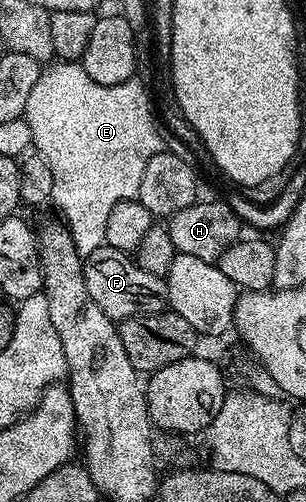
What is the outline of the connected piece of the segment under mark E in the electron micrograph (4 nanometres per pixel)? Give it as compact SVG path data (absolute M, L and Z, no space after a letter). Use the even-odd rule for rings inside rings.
M59 60L43 68L40 79L36 79L36 85L28 94L24 119L30 128L33 148L46 160L47 167L52 171L52 205L58 208L57 216L64 222L72 243L83 255L106 244L104 227L107 226L112 207L116 207L116 203L121 201L133 201L137 198L140 179L144 179L144 167L148 167L148 159L164 149L163 130L152 108L151 90L147 83L145 85L138 80L131 79L115 85L96 83L88 79L88 71L84 71L81 64Z

